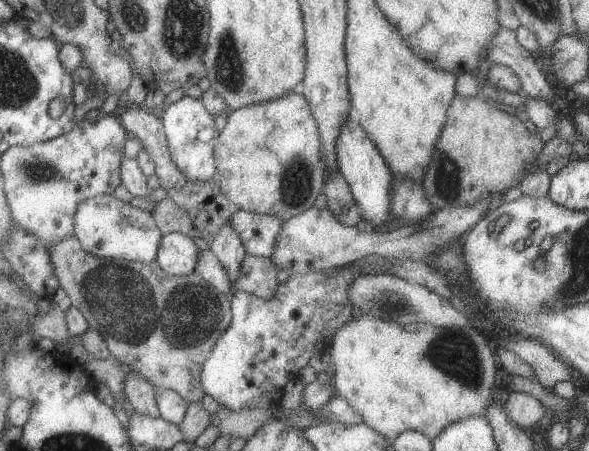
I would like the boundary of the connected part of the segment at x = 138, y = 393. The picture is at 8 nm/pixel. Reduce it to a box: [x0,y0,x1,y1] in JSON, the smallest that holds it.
[124,371,160,418]

